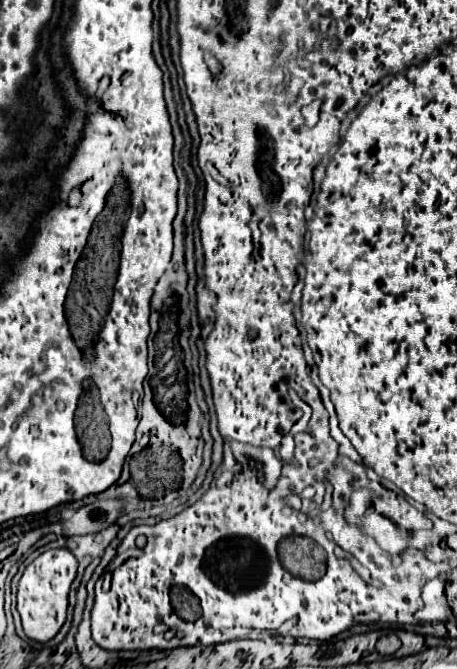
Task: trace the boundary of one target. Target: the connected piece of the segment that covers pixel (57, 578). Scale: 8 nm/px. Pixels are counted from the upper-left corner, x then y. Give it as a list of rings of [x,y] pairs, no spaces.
[[[67,548],[47,550],[25,568],[17,588],[17,610],[21,614],[23,630],[31,640],[47,642],[63,626],[67,616],[67,596],[75,572],[77,572],[77,558]]]

